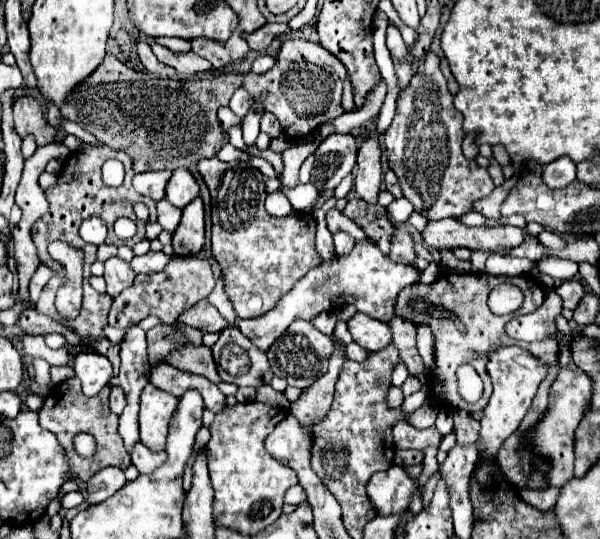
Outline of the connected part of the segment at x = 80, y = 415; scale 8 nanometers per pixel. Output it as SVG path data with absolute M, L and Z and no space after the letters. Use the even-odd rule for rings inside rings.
M69 378L49 390L49 394L45 396L43 406L39 410L39 424L57 436L57 440L63 446L65 456L71 464L71 478L75 478L75 480L89 482L89 478L93 478L105 466L117 466L117 468L125 470L131 464L131 456L127 454L123 440L119 438L119 432L117 432L119 416L109 410L109 392L111 392L111 386L107 384L97 396L87 398L81 392L79 378ZM77 432L89 432L95 436L97 452L91 458L81 458L73 450L73 436Z

